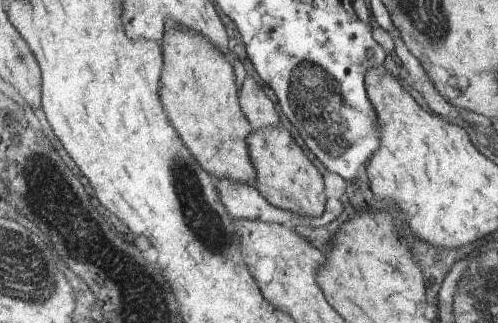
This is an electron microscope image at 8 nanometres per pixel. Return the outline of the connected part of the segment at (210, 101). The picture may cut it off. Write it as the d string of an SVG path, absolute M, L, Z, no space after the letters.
M168 22L163 51L165 75L161 81L161 103L165 105L164 111L168 114L168 119L171 119L181 140L187 145L196 161L215 180L241 181L257 188L257 169L249 157L248 147L252 125L240 103L240 91L235 81L231 54L225 55L225 52L214 47L205 37L174 22Z

